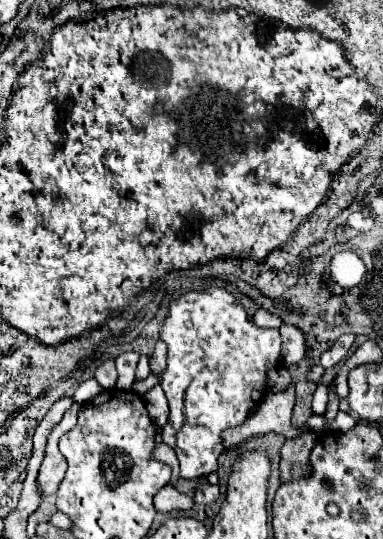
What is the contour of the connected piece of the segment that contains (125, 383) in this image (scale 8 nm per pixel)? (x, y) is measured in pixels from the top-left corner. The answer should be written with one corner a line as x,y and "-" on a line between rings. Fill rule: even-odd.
122,352
116,358
116,368
118,368
118,382
115,388
121,391
131,390
132,382
134,382
134,372
136,372
136,364
140,360
140,352

